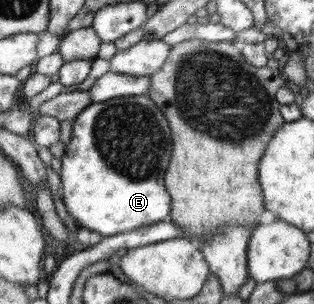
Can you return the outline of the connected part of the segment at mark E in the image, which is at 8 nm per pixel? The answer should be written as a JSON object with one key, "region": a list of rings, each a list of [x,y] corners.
{"region":[[[129,95],[124,97],[114,97],[102,103],[92,103],[84,111],[80,112],[72,124],[72,135],[65,152],[61,157],[61,168],[59,171],[62,183],[62,199],[64,200],[68,213],[75,220],[80,228],[99,233],[101,236],[113,236],[119,233],[129,232],[146,226],[159,223],[168,219],[172,212],[172,198],[165,188],[164,169],[168,167],[170,161],[170,151],[172,151],[172,137],[170,137],[170,127],[164,117],[164,113],[156,107],[156,103],[147,95]]]}

